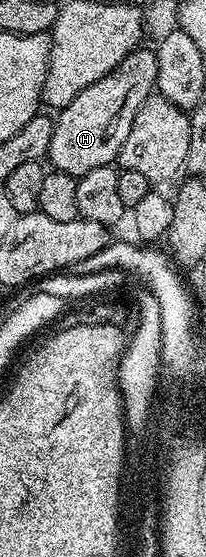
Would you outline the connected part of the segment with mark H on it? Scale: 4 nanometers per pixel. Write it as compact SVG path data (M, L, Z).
M136 48L132 54L125 56L125 60L121 60L113 72L101 76L97 84L89 84L85 92L77 92L68 106L58 111L46 155L54 169L79 179L93 168L110 166L118 159L121 144L125 144L125 136L129 136L129 128L133 128L137 108L141 108L141 104L145 104L155 90L155 52L151 48L143 49Z

